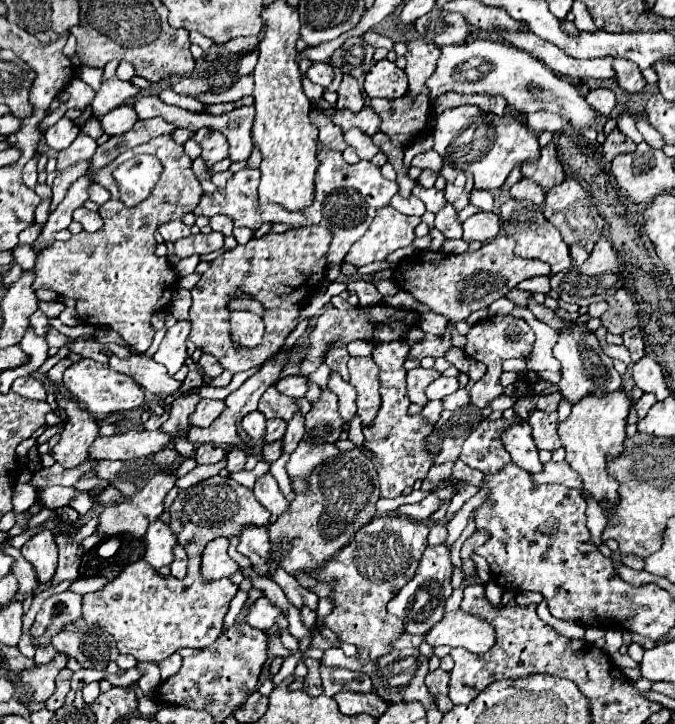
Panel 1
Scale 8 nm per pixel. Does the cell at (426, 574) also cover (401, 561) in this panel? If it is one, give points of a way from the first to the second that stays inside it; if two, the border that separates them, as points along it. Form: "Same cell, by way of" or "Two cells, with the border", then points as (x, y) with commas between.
Two cells, with the border (404, 631), (403, 621), (387, 610), (387, 604), (405, 584), (408, 584), (415, 577), (423, 557), (423, 552), (428, 546)

